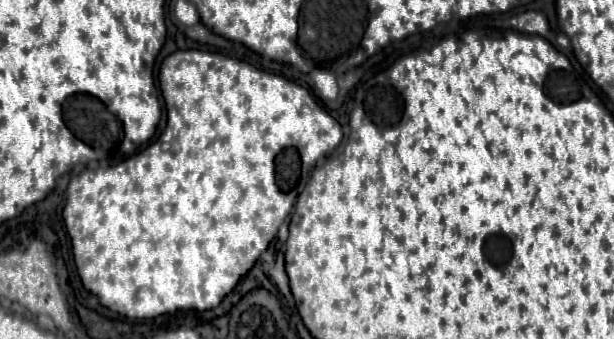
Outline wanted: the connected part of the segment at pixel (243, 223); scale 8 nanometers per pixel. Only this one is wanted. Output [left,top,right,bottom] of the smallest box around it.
[63,50,343,318]

